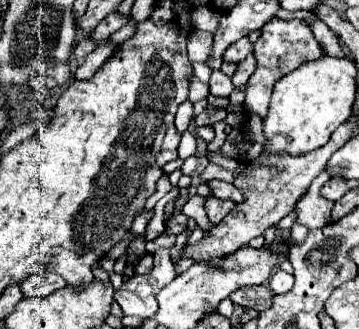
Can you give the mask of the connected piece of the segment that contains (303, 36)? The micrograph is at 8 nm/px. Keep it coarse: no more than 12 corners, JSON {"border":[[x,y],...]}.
{"border":[[271,19],[253,49],[245,105],[267,115],[279,59],[319,59],[305,19]]}

